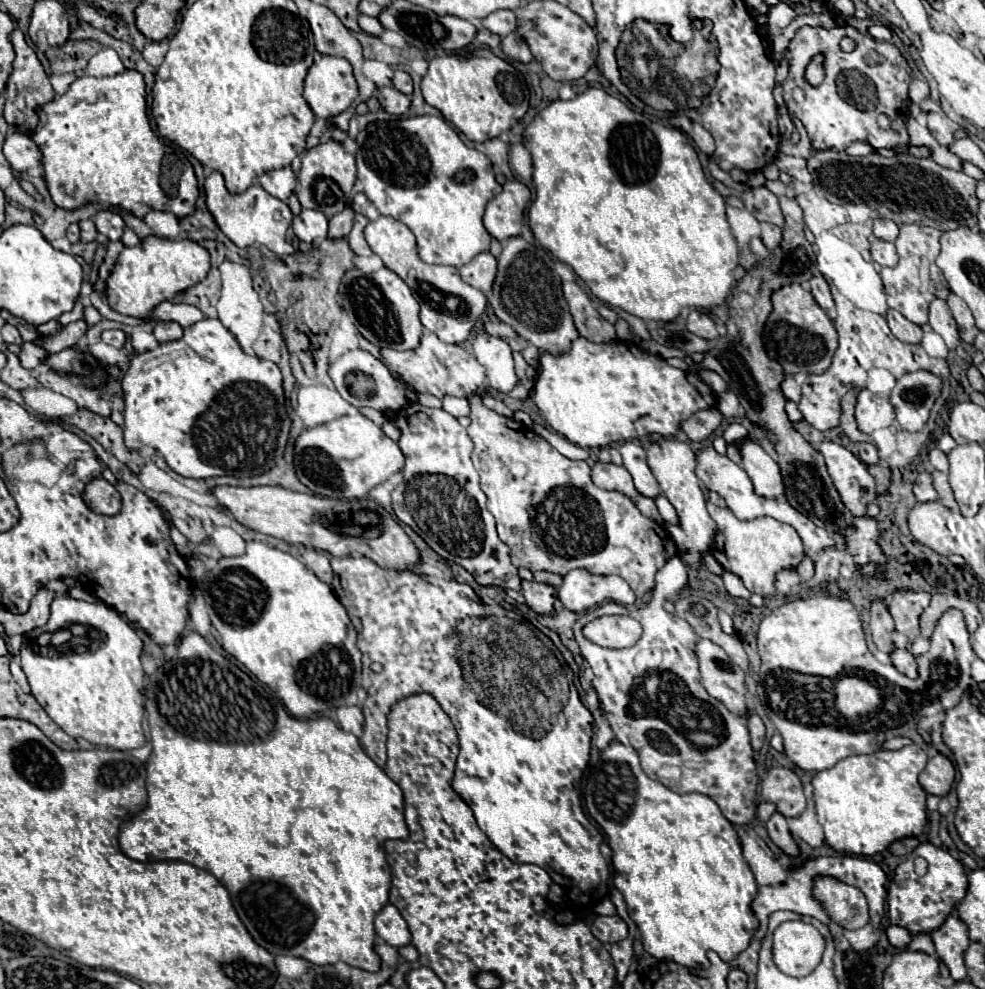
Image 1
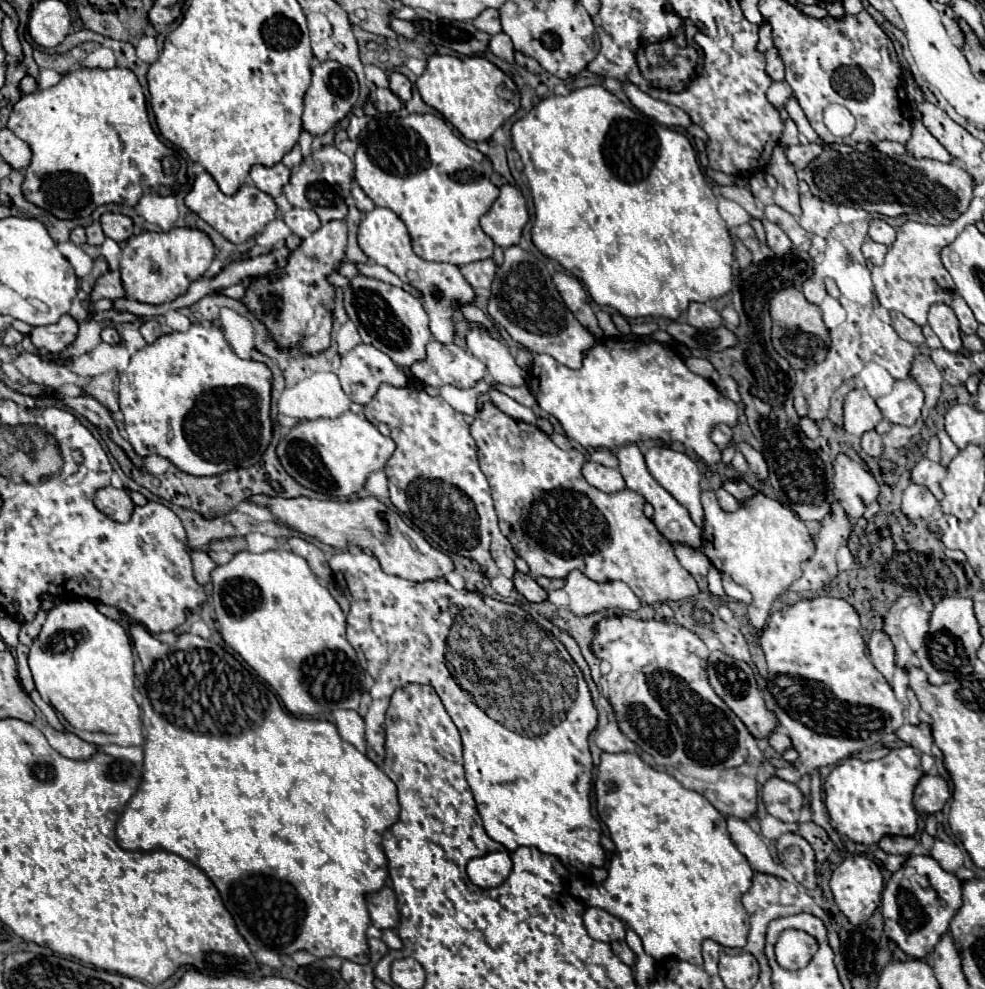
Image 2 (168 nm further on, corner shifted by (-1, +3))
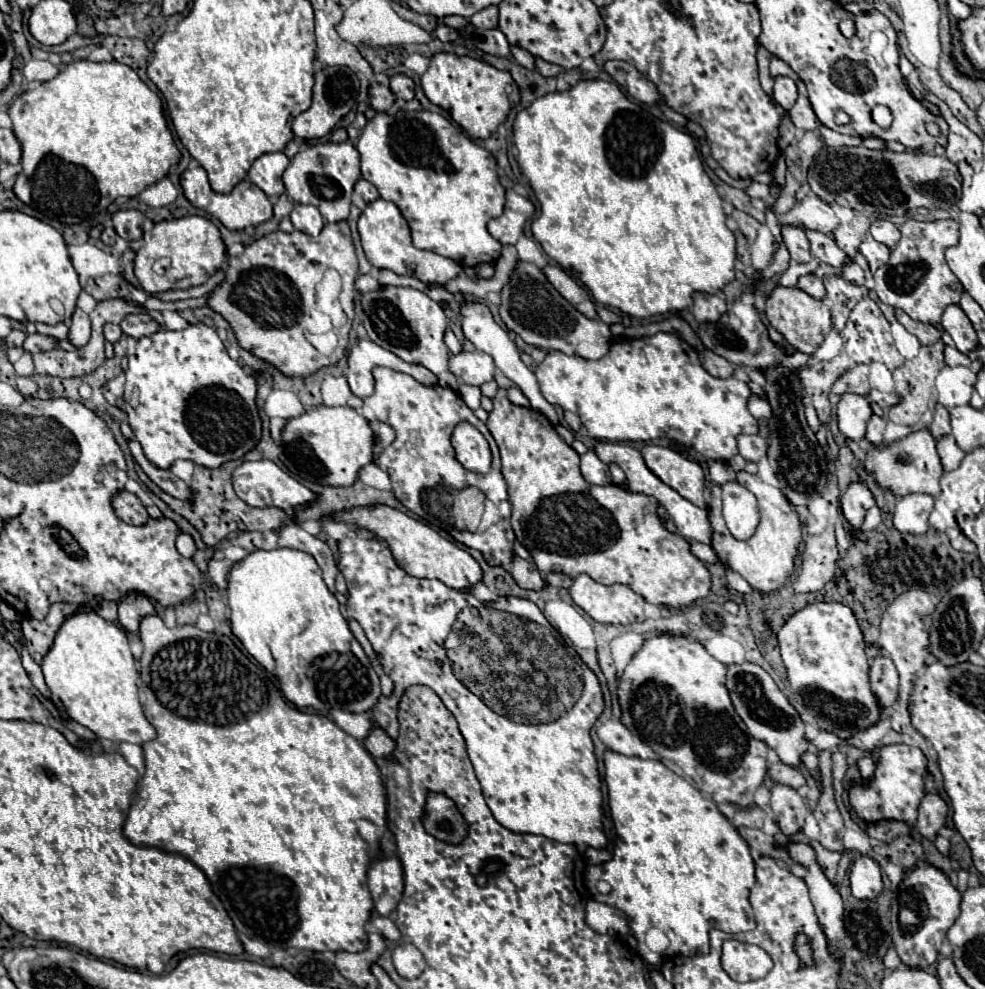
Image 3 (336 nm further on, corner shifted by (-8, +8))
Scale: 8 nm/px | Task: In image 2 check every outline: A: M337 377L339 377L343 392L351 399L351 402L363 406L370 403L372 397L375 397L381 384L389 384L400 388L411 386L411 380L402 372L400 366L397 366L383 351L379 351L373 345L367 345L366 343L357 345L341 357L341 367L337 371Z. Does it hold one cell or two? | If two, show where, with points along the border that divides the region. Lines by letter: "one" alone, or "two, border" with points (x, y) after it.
A: one

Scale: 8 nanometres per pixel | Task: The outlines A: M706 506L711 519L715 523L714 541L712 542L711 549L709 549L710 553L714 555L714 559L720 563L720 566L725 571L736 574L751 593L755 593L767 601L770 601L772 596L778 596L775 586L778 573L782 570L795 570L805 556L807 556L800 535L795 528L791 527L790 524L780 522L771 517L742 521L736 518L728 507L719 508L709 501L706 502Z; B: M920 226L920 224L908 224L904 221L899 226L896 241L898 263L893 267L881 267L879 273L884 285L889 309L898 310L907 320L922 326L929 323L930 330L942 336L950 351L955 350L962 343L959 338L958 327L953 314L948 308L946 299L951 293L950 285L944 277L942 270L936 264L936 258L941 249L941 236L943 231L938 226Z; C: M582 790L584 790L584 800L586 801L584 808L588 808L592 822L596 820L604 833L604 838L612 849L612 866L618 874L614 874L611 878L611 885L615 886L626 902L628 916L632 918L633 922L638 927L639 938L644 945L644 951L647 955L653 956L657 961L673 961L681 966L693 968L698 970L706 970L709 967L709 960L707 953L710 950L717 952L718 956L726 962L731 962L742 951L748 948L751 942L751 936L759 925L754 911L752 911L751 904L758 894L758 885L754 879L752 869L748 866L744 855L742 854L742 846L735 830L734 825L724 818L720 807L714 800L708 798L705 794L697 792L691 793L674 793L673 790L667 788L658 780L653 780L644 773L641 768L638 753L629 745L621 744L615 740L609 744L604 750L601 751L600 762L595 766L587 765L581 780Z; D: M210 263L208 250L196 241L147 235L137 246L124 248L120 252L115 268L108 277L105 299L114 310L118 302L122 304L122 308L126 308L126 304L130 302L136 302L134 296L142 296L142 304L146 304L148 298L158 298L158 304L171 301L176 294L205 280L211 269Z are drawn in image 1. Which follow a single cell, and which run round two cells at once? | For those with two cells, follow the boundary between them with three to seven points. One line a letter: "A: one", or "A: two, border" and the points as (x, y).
A: one
B: two, border (945, 301), (936, 298), (928, 306), (929, 322)
C: one
D: one

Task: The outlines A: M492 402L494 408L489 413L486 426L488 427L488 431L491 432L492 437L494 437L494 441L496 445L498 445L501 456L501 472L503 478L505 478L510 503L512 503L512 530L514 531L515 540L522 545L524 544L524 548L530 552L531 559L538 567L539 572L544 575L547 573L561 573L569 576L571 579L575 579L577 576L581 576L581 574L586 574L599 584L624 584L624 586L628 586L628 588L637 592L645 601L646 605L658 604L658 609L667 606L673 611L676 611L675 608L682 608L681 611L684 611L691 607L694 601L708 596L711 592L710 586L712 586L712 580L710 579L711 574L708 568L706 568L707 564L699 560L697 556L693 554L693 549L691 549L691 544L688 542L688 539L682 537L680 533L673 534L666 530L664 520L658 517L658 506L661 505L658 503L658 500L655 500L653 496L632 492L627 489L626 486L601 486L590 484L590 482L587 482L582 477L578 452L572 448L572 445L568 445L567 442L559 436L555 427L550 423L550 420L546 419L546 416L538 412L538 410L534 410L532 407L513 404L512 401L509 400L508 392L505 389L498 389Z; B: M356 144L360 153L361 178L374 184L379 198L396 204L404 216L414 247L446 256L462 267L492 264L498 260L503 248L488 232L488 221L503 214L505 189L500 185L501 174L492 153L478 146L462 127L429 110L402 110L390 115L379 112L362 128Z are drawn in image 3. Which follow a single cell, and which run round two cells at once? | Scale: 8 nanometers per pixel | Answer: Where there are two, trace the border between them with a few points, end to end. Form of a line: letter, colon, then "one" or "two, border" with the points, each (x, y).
A: one
B: one

